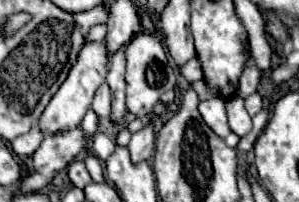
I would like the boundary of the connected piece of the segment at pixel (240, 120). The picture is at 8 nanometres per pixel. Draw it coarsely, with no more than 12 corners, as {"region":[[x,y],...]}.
{"region":[[227,104],[229,126],[237,136],[251,130],[251,118],[243,106]]}

